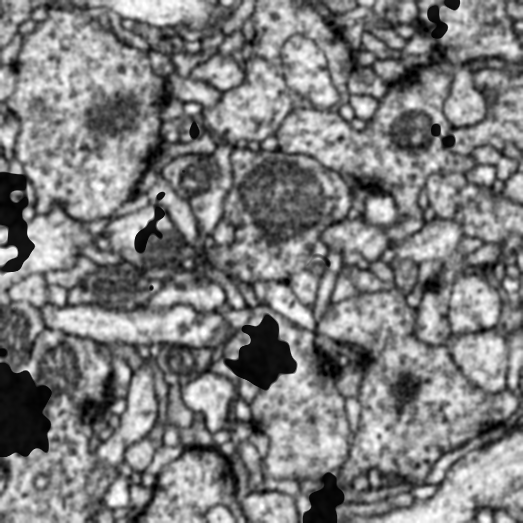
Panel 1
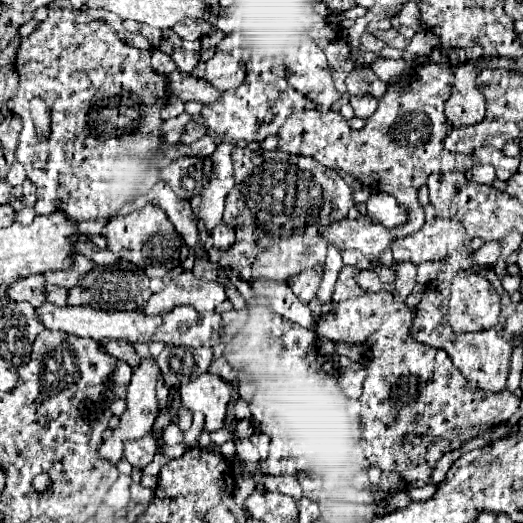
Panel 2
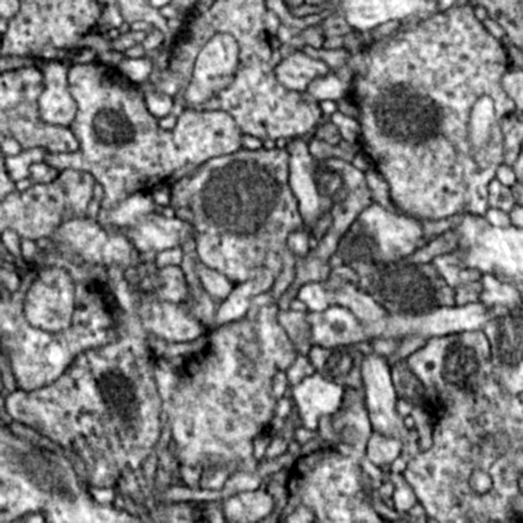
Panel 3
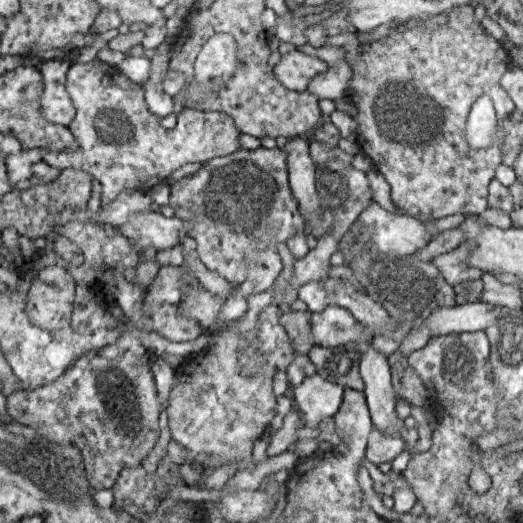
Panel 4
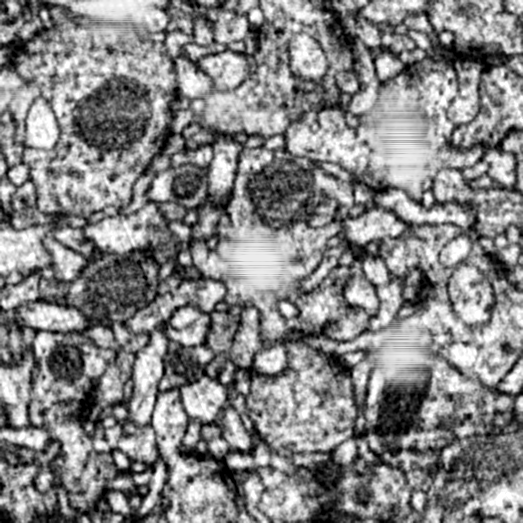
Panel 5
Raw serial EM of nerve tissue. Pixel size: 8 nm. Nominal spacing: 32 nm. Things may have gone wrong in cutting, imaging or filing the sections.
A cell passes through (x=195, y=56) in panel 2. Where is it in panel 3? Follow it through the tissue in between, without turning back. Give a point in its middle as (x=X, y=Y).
(x=334, y=58)

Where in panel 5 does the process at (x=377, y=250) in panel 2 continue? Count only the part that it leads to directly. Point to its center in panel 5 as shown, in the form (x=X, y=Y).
(x=375, y=223)

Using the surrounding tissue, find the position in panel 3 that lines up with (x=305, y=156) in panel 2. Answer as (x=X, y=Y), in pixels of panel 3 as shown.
(x=217, y=156)

